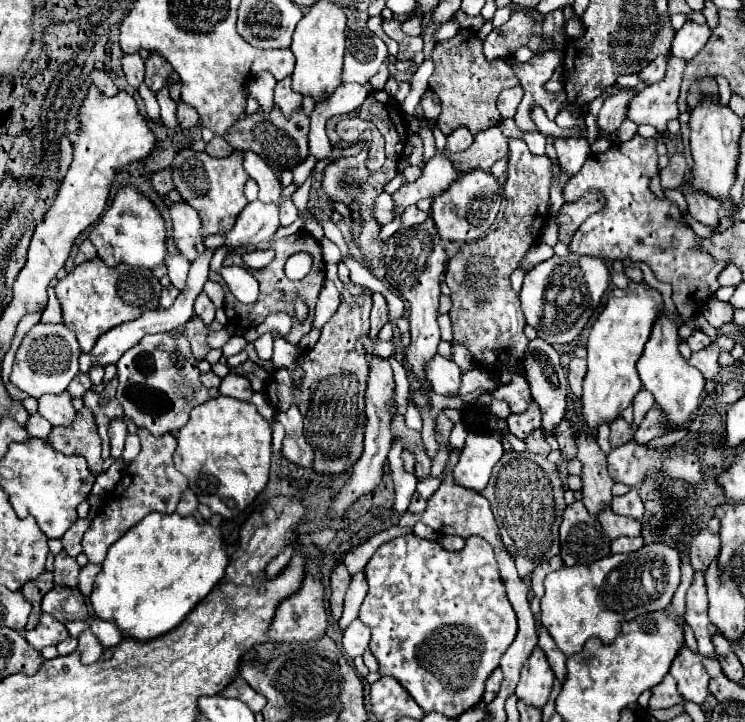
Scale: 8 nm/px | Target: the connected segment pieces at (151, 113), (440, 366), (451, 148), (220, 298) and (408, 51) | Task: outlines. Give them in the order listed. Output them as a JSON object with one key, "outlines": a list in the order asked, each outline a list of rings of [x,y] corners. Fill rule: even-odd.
{"outlines":[[[[147,86],[139,88],[139,94],[141,94],[141,98],[145,100],[147,116],[149,116],[157,126],[163,126],[163,120],[161,120],[161,116],[159,116],[159,102],[157,102],[157,98],[151,94],[151,90],[149,90]]],[[[439,354],[427,362],[427,378],[431,382],[431,390],[443,396],[457,396],[461,388],[461,370],[453,360]]],[[[457,128],[457,130],[453,130],[453,132],[447,136],[447,146],[445,146],[445,150],[447,150],[449,154],[455,154],[455,152],[467,150],[471,144],[473,144],[473,134],[471,134],[469,130],[465,130],[465,128]]],[[[207,282],[203,290],[205,290],[205,294],[213,300],[213,304],[215,304],[217,308],[223,308],[225,292],[223,292],[223,288],[221,288],[221,284],[219,284],[219,282]]],[[[391,20],[391,22],[395,22],[395,28],[391,30],[391,28],[387,28],[387,26],[383,24],[383,30],[385,30],[385,34],[389,34],[389,38],[393,38],[393,40],[399,44],[399,60],[409,60],[409,62],[411,62],[417,52],[423,52],[423,39],[421,36],[405,36],[403,30],[401,30],[401,24],[399,24],[397,20]]]]}

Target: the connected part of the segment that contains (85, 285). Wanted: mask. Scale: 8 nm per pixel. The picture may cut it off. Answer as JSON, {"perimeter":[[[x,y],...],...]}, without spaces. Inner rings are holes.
{"perimeter":[[[93,258],[73,272],[69,272],[63,280],[57,282],[55,294],[59,298],[63,310],[63,324],[75,332],[81,350],[87,354],[93,350],[97,338],[119,326],[123,322],[139,318],[145,310],[157,310],[163,286],[147,268],[131,268],[131,266],[115,266],[109,268],[101,258]]]}

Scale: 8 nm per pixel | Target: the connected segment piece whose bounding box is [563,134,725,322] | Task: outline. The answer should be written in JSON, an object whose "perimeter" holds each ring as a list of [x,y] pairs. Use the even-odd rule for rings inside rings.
{"perimeter":[[[635,134],[627,142],[611,142],[609,150],[605,150],[601,154],[591,154],[587,158],[587,162],[583,164],[583,170],[565,184],[565,188],[563,188],[563,200],[565,200],[565,204],[581,200],[587,192],[599,192],[605,198],[605,206],[601,210],[597,210],[595,214],[591,214],[575,230],[569,248],[571,248],[571,252],[575,252],[579,256],[585,254],[585,256],[593,256],[593,258],[601,258],[601,260],[611,260],[611,262],[625,260],[625,258],[629,258],[633,262],[647,262],[657,280],[671,284],[671,288],[673,288],[673,302],[677,306],[677,312],[687,322],[695,314],[695,310],[709,296],[713,296],[715,290],[719,288],[717,274],[723,270],[725,262],[715,262],[713,258],[707,258],[707,254],[699,254],[695,250],[695,238],[697,236],[695,236],[695,232],[689,226],[685,226],[681,222],[681,210],[677,208],[677,204],[671,202],[671,200],[659,200],[649,190],[651,178],[655,174],[659,174],[655,146],[657,146],[655,138],[643,138],[639,134]]]}

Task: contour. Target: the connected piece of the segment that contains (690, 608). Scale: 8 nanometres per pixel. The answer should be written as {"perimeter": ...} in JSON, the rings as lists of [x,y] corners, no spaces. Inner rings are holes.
{"perimeter":[[[701,572],[695,574],[695,580],[687,592],[685,620],[695,632],[699,654],[705,658],[717,658],[717,652],[711,642],[711,636],[717,632],[717,628],[707,618],[707,590],[705,590],[705,578]]]}

